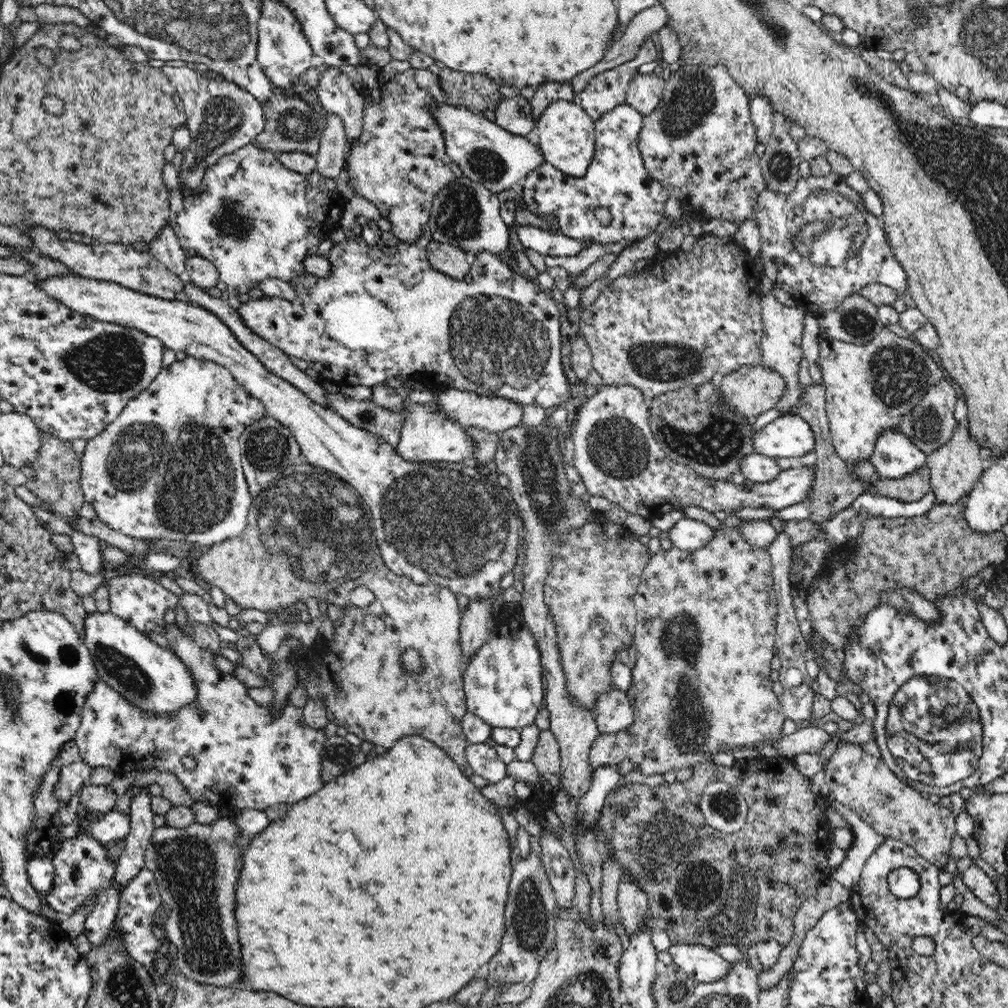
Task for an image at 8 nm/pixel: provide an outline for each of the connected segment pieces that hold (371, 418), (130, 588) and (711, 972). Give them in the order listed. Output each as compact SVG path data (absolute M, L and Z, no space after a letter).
M328 393L326 404L336 414L351 422L355 427L367 430L395 447L406 418L406 404L401 413L384 409L370 399L356 400L343 393Z
M111 575L106 582L109 590L110 613L124 619L141 633L164 634L168 626L164 622L164 614L167 610L174 610L179 606L179 597L162 587L157 580L142 575Z
M680 943L672 945L668 950L676 966L698 983L716 982L732 970L732 962L702 945Z

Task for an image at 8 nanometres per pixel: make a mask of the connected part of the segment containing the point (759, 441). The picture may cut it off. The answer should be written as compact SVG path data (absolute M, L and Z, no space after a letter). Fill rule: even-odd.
M792 412L782 414L774 422L769 422L753 434L754 450L770 458L790 458L796 462L800 456L815 448L815 438L811 426L800 415Z

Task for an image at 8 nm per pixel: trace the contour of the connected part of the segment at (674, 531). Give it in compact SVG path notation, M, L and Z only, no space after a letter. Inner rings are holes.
M689 517L682 518L668 531L673 546L688 552L706 546L714 535L715 530L710 526Z

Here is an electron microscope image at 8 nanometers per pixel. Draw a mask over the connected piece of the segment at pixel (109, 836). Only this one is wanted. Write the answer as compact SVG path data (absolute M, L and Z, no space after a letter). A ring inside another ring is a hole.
M112 810L101 814L98 822L91 822L85 830L94 840L106 845L110 840L126 838L130 832L130 818L120 811Z

